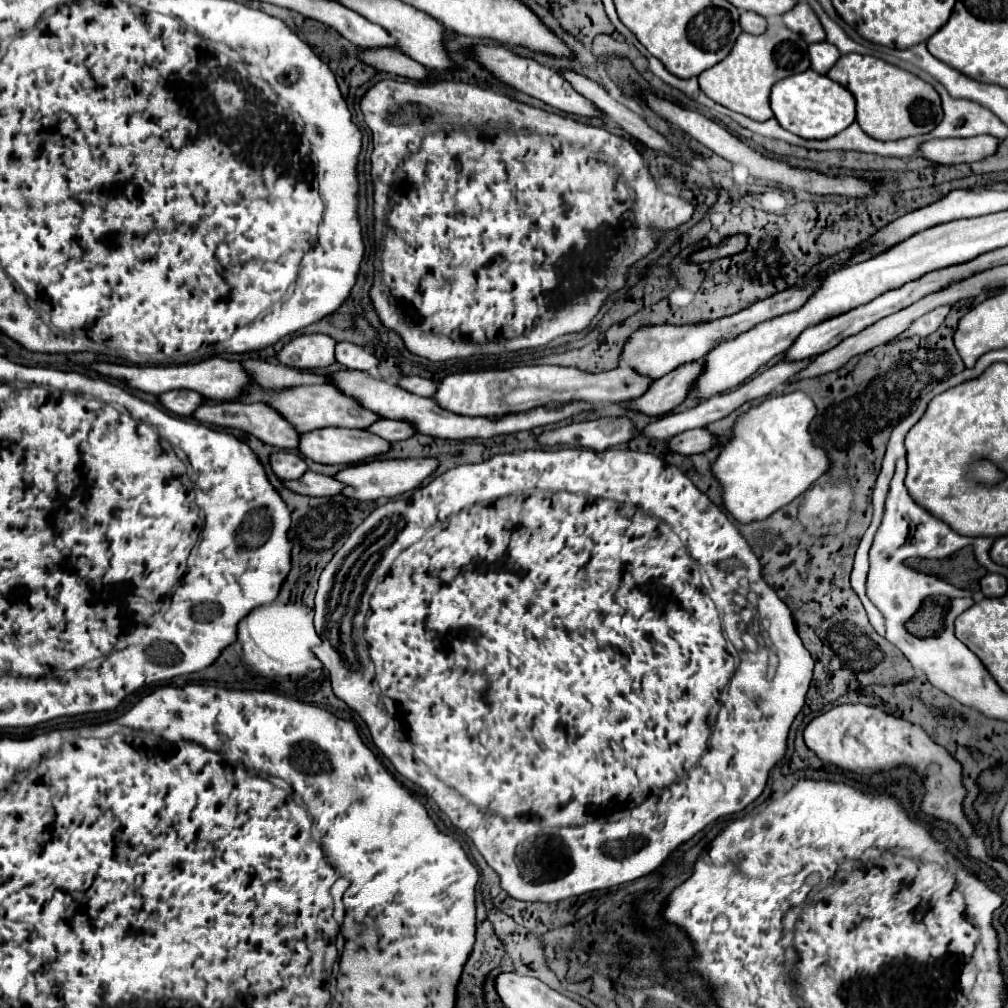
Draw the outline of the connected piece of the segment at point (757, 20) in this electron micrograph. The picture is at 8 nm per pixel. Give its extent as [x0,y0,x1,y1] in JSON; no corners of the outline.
[740,12,766,34]

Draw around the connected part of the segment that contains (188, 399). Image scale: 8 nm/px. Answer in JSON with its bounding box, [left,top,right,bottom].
[158,390,202,416]

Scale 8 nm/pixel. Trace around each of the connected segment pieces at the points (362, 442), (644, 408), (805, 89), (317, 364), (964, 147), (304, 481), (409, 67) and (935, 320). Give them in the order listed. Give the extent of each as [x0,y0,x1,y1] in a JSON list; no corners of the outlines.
[[298,428,390,464],[632,358,704,416],[770,70,856,140],[276,334,336,370],[920,134,1000,164],[282,470,344,496],[358,48,428,80],[890,304,952,344]]

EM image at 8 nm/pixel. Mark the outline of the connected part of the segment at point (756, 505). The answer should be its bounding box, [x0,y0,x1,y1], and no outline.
[712,390,828,522]

